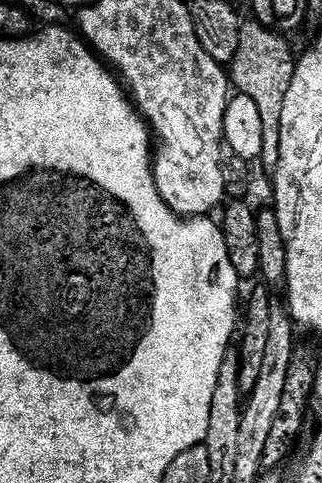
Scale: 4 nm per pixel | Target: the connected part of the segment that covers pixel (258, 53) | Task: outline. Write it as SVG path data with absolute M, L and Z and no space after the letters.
M255 21L245 22L240 29L238 53L234 53L234 61L230 64L230 83L239 94L250 97L254 105L258 105L258 113L262 117L262 153L259 162L265 163L268 169L274 169L280 160L280 130L282 129L282 101L286 101L286 93L290 90L290 81L294 77L297 56L292 55L292 47L285 36L278 31L271 31Z

